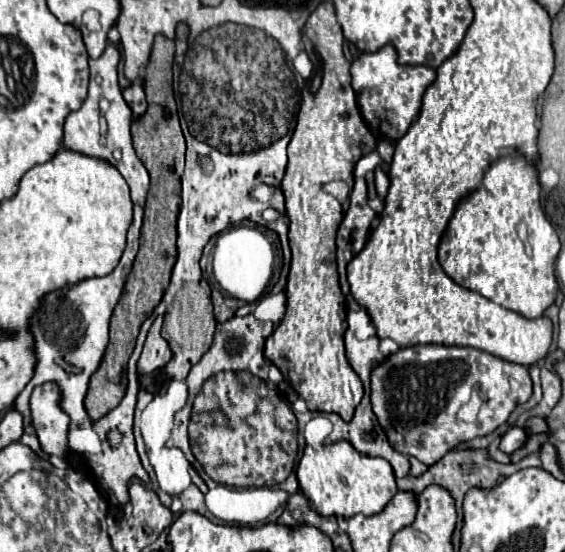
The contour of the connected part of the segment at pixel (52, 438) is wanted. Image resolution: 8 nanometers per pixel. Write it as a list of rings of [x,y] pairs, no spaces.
[[[47,382],[35,386],[29,406],[31,406],[33,428],[37,432],[43,452],[51,456],[65,456],[69,416],[61,412],[57,400],[59,400],[59,388],[53,382]]]

